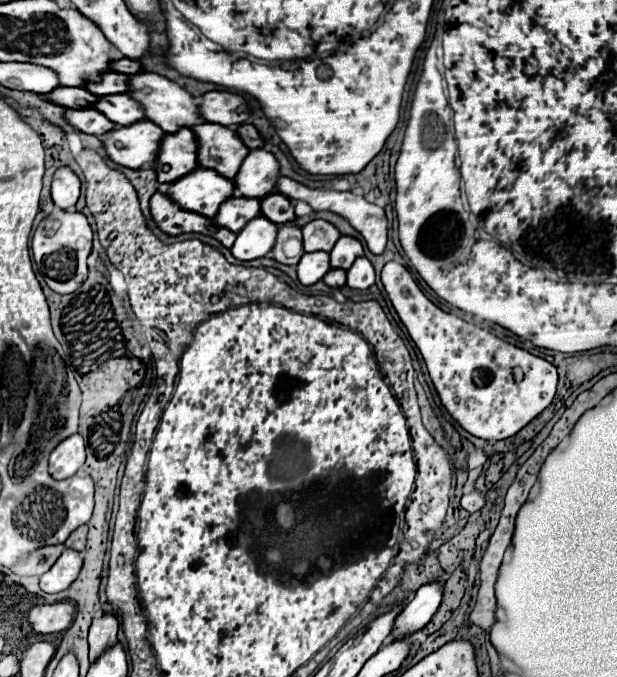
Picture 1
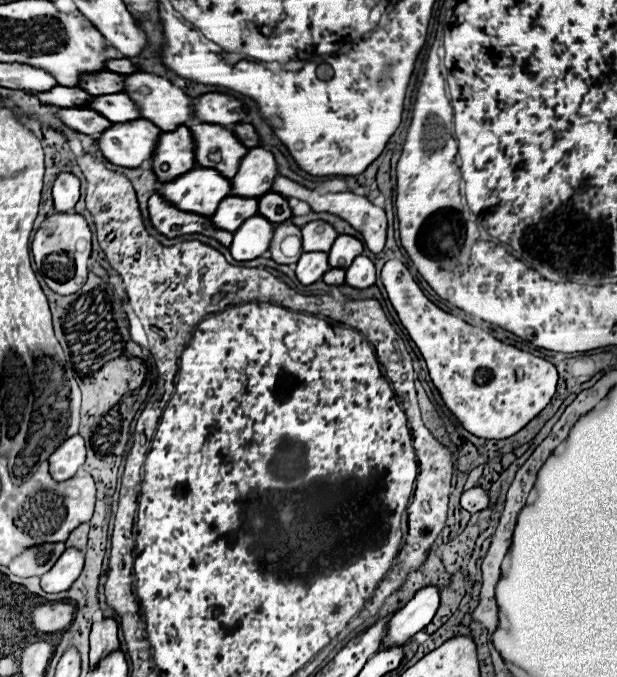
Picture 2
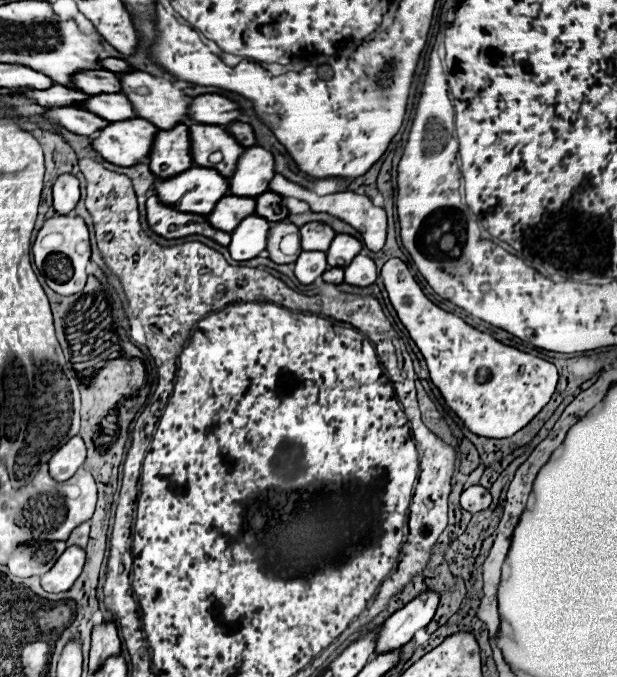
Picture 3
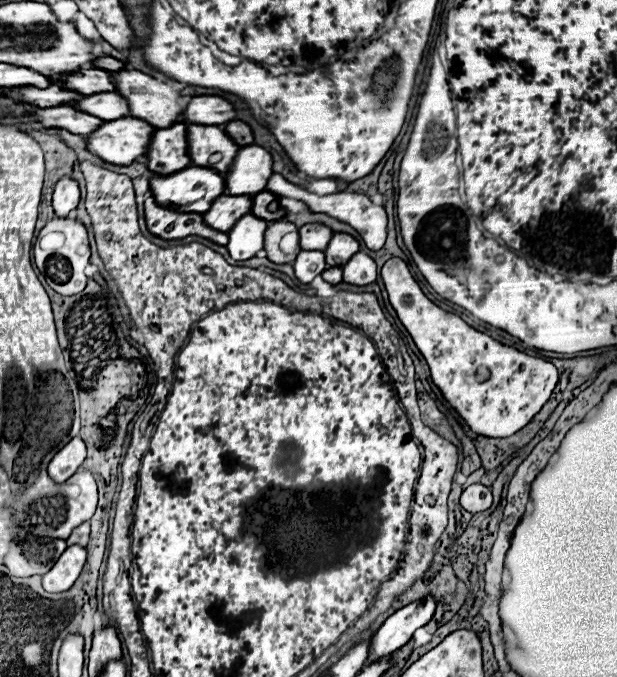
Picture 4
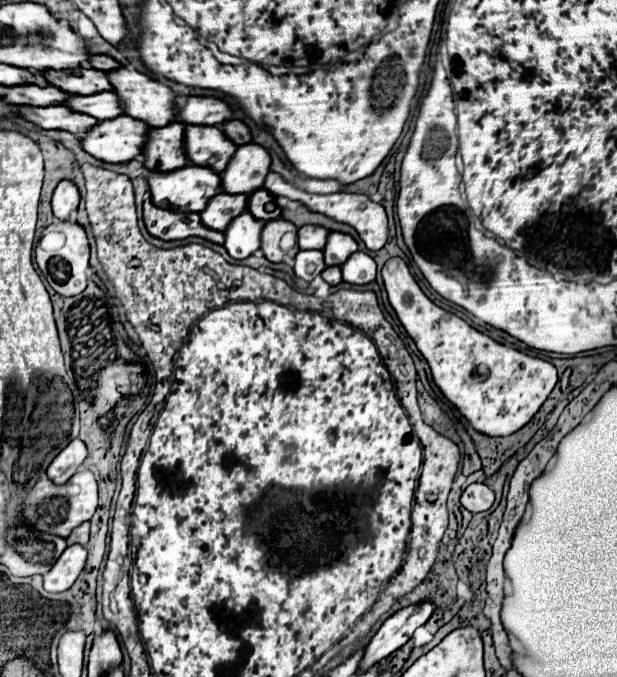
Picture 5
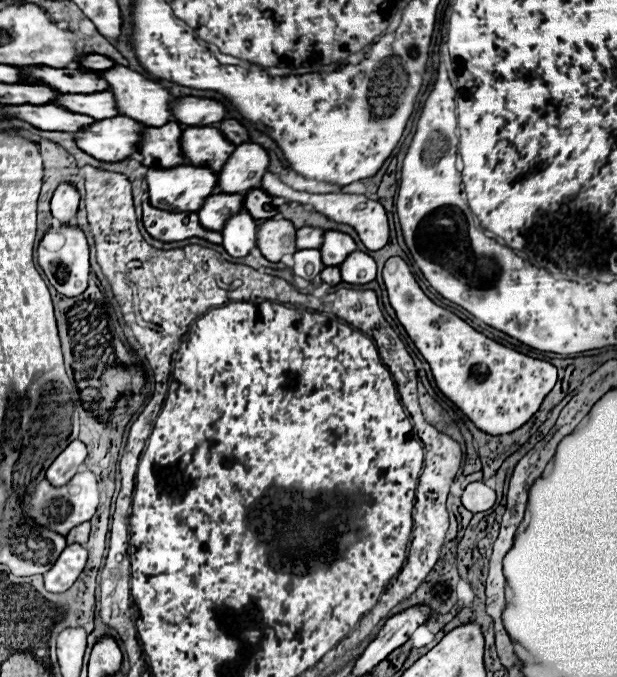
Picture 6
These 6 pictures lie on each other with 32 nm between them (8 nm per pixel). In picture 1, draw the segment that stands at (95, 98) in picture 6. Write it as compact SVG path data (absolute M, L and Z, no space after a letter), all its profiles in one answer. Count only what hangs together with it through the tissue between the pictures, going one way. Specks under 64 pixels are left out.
M112 94L112 96L100 96L92 108L108 116L108 120L116 124L132 124L132 120L144 120L142 106L132 100L128 94Z

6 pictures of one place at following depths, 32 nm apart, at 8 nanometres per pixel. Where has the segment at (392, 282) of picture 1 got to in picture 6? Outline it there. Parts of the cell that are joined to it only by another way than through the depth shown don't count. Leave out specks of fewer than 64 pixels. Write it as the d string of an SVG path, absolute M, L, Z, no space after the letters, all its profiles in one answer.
M400 256L386 260L382 278L390 304L404 330L430 364L436 386L476 424L476 428L492 436L508 434L534 416L556 384L556 368L550 362L506 348L476 332L456 314L436 306L422 292L410 266Z

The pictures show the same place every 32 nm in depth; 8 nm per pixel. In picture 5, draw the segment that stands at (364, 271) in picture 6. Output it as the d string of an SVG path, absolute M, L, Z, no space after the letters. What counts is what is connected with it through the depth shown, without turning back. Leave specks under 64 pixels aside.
M354 252L342 266L342 280L348 284L368 284L376 278L376 262L364 254Z

